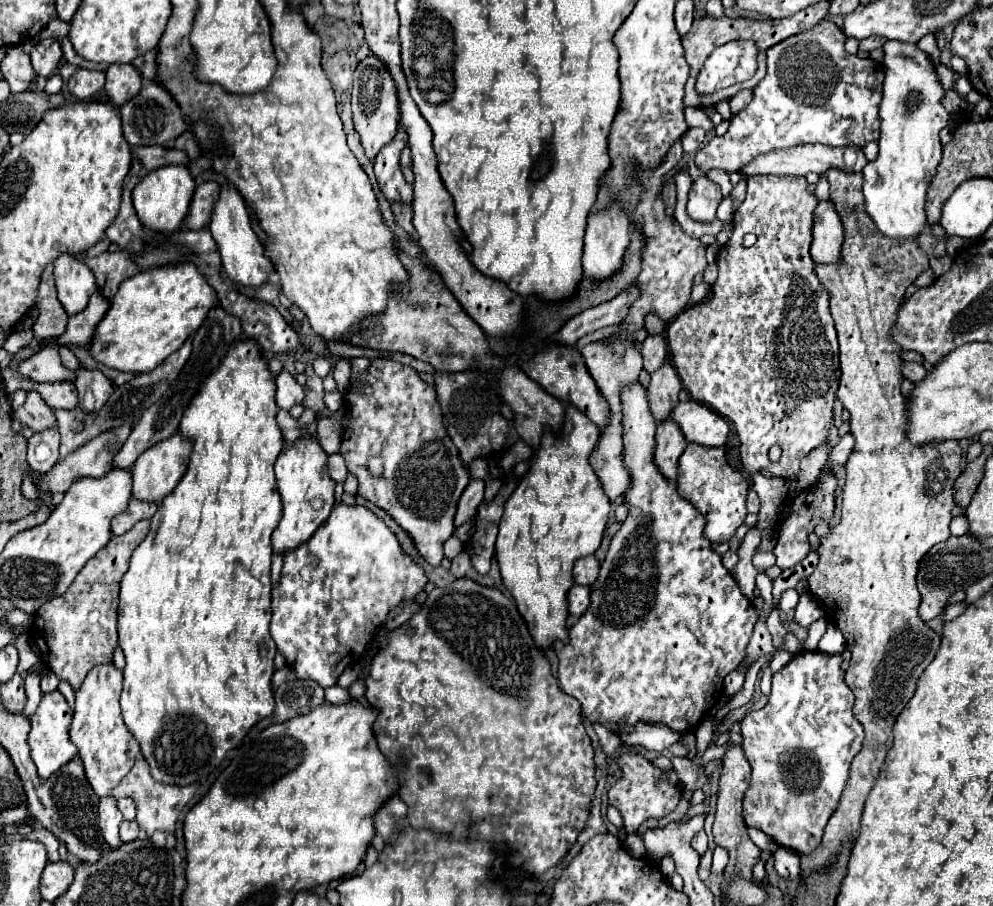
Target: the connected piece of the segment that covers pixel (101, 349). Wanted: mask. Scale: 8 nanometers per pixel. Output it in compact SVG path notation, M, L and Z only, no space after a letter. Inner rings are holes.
M194 264L150 268L120 284L110 308L96 326L88 346L90 356L120 372L152 372L164 358L176 352L182 342L204 322L208 310L216 304L216 292Z

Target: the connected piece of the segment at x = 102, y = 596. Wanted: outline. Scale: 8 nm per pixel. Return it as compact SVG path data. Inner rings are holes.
M142 520L126 534L112 536L108 546L102 548L86 564L86 568L78 572L68 592L44 602L34 616L30 638L36 644L40 658L56 674L58 680L66 680L74 690L80 690L80 684L84 682L86 674L96 664L112 662L114 648L118 646L116 620L118 620L120 580L128 570L128 560L134 548L144 540L148 530L150 530L148 520ZM36 618L42 622L42 628L36 628Z

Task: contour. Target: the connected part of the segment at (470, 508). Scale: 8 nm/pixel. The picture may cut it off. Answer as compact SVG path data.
M470 480L466 490L462 492L458 500L458 510L456 510L456 528L466 524L472 516L476 516L476 510L484 498L484 482L482 480Z

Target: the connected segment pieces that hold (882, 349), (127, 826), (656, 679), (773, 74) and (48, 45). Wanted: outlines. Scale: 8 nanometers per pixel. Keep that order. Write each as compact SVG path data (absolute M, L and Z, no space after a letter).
M828 170L826 178L830 182L830 202L838 208L838 216L844 224L844 244L842 244L842 262L816 266L816 274L822 286L830 294L830 312L836 324L838 342L840 342L840 388L838 400L844 410L850 412L850 434L856 444L846 462L846 482L842 486L842 516L836 528L830 528L830 534L820 538L820 564L810 574L808 584L812 596L822 604L826 616L840 628L846 638L846 644L852 652L850 668L846 670L846 684L854 692L854 716L864 726L866 738L860 754L854 758L850 768L850 778L844 788L844 796L840 800L838 810L826 826L824 838L820 846L800 856L802 876L808 876L814 870L822 870L824 864L840 850L842 840L858 834L860 816L864 808L864 800L872 790L884 758L892 748L892 726L900 716L902 708L914 696L920 674L932 662L940 648L940 636L926 626L918 616L920 592L916 588L916 572L922 556L938 542L950 538L950 510L954 508L952 486L960 476L962 450L956 440L948 440L934 446L912 446L906 438L906 398L900 392L902 384L902 358L900 346L888 340L888 330L892 328L898 312L900 298L906 288L920 276L922 270L928 268L928 256L918 246L918 240L888 240L876 224L872 224L868 212L864 212L864 196L862 196L862 174Z
M122 822L120 824L120 840L122 842L132 842L138 838L138 824L132 822Z
M632 384L628 388L624 388L622 392L622 408L624 408L624 446L626 446L626 454L624 454L624 462L628 464L628 470L632 474L634 486L624 494L624 502L630 506L630 514L624 520L622 528L614 534L610 550L606 554L606 560L602 562L600 568L600 576L598 580L592 584L592 604L586 610L586 614L570 628L570 642L556 642L554 652L560 660L558 666L558 682L560 688L574 696L580 704L582 704L582 714L590 720L590 722L600 722L602 726L606 726L608 730L616 730L620 722L626 722L630 726L634 726L636 722L652 722L652 724L666 724L672 730L694 730L706 716L706 710L710 710L714 706L714 702L718 702L718 696L722 696L722 680L738 668L738 664L744 660L746 656L746 646L752 638L752 628L758 620L756 608L752 606L752 602L740 592L734 576L722 566L720 556L712 550L712 544L708 538L704 538L704 516L700 516L700 512L696 512L696 508L688 502L682 500L676 492L676 484L664 480L664 476L656 470L656 464L652 460L652 452L654 452L654 434L656 434L656 420L652 418L650 410L648 410L648 398L646 398L646 390L640 384Z
M828 20L818 22L814 28L804 34L786 38L784 42L772 46L768 54L768 74L754 88L752 102L734 114L730 120L730 128L724 136L714 136L704 148L700 148L694 156L694 164L700 170L720 168L726 172L738 172L744 164L748 164L758 154L766 154L780 148L790 148L798 144L824 144L824 146L860 146L864 148L868 142L878 140L878 104L882 100L882 82L884 68L880 62L870 58L852 58L844 50L846 36L844 32Z
M54 38L48 40L40 40L32 52L30 52L30 60L32 60L32 68L38 76L50 76L54 74L54 70L58 68L62 58L62 50L60 44Z

